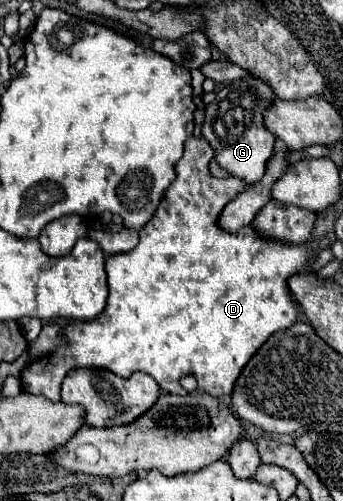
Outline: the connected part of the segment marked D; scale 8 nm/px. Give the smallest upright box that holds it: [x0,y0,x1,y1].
[22,137,312,401]

